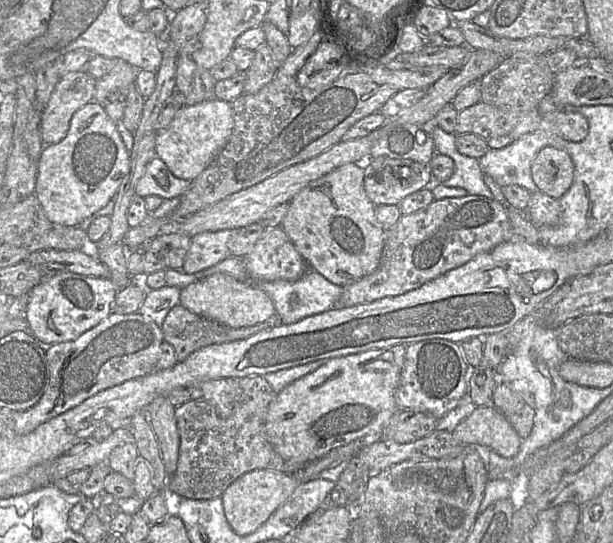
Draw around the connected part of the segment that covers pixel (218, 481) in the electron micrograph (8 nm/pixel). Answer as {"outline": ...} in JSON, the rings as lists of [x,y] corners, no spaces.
{"outline":[[[264,377],[233,379],[237,379],[236,392],[229,417],[220,418],[214,407],[203,400],[189,400],[175,408],[180,438],[179,457],[176,471],[168,476],[167,493],[182,498],[208,500],[220,497],[233,481],[246,472],[271,469],[295,474],[307,464],[283,459],[268,440],[265,420],[276,393]]]}

